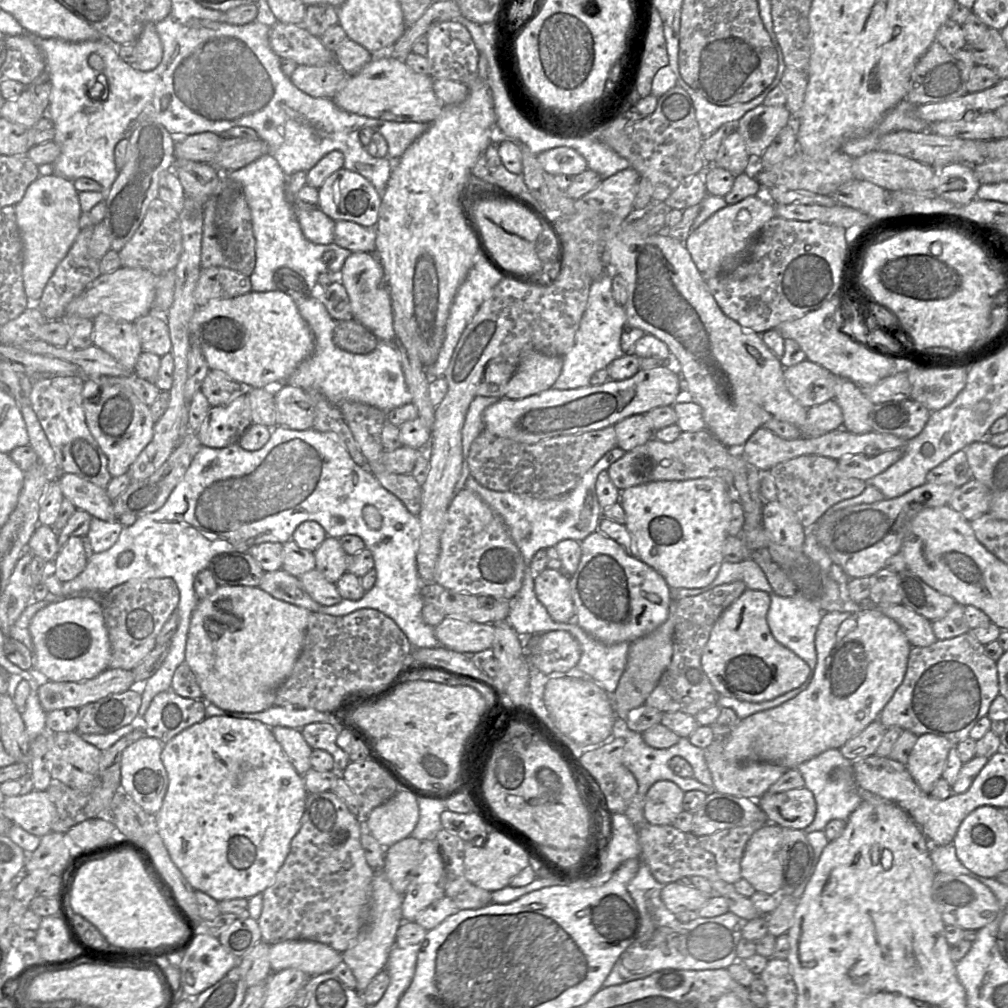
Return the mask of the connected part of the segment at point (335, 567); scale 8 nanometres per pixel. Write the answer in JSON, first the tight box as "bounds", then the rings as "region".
{"bounds":[314,536,347,582],"region":[[[327,536],[314,551],[316,569],[330,582],[337,580],[347,572],[347,554],[338,538]]]}

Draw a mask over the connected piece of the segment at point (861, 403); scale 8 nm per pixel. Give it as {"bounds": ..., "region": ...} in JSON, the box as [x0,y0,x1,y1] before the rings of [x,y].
{"bounds":[834,378,874,434],"region":[[[837,378],[834,399],[843,413],[843,428],[854,434],[866,434],[872,430],[870,412],[874,403],[863,389],[847,378]]]}

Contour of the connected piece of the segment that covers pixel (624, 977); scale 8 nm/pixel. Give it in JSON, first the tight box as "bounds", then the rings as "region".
{"bounds":[603,862,748,988],"region":[[[640,862],[627,890],[640,914],[640,929],[636,940],[619,956],[603,988],[645,978],[657,971],[727,969],[737,961],[737,945],[748,920],[731,911],[715,917],[697,917],[681,923],[661,899],[663,886],[651,874],[646,863]]]}

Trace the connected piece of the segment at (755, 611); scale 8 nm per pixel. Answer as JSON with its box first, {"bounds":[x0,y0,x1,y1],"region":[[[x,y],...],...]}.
{"bounds":[701,589,808,703],"region":[[[746,589],[713,626],[701,664],[719,695],[761,703],[796,689],[807,680],[808,664],[773,637],[767,623],[769,607],[768,593]]]}

